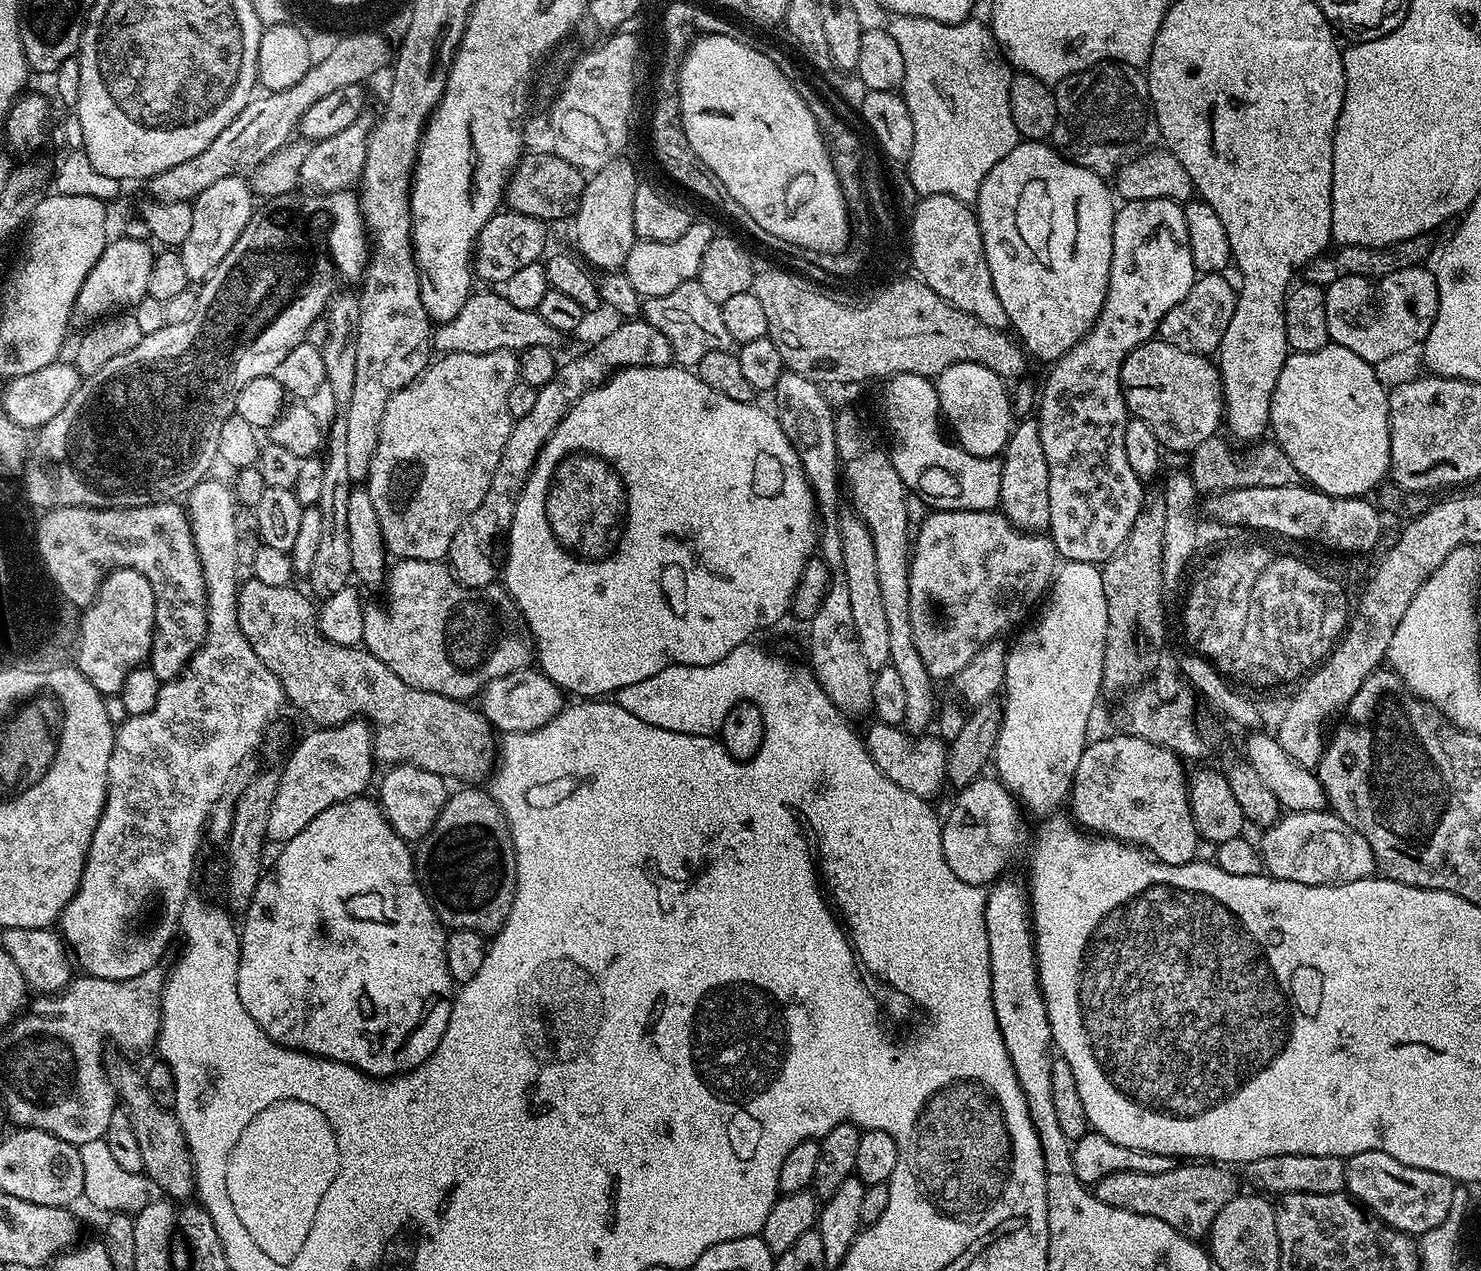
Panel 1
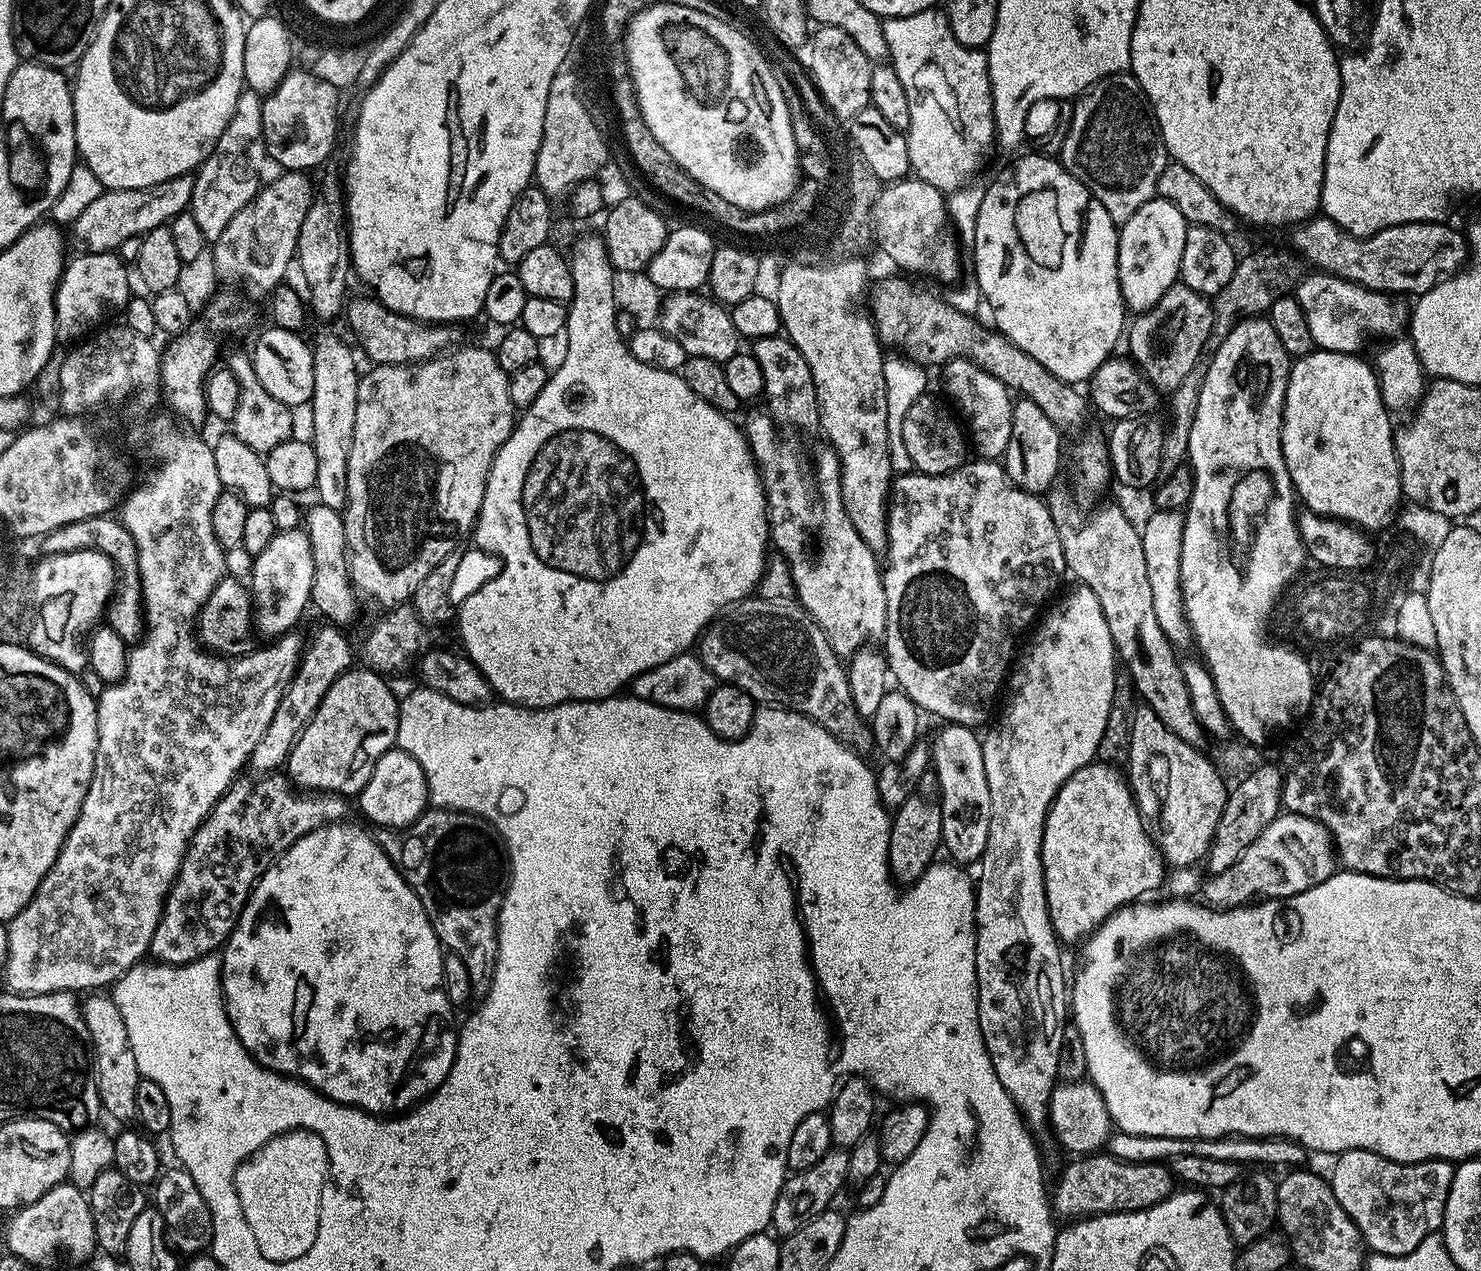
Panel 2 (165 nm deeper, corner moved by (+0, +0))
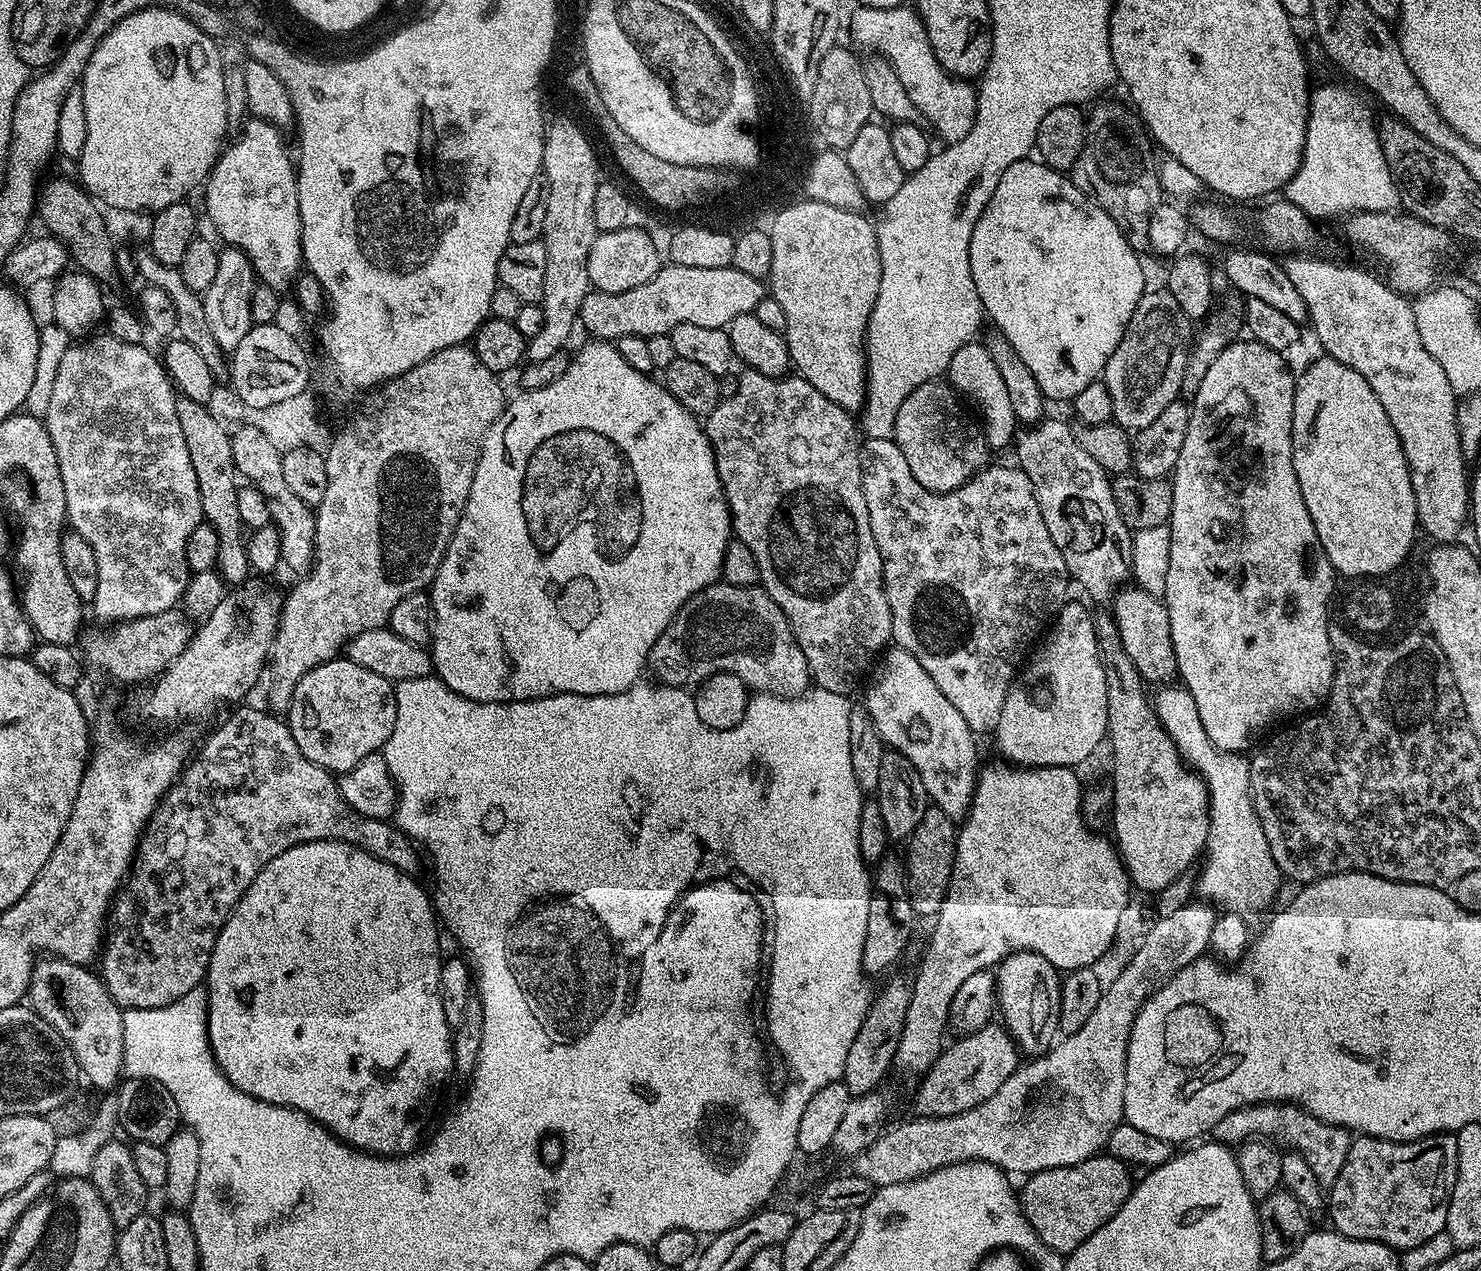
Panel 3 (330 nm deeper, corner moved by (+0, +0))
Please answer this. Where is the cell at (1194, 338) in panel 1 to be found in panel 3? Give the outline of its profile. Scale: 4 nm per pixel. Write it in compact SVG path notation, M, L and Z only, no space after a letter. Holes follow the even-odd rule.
M1145 291L1122 334L1122 342L1118 342L1118 350L1110 354L1102 373L1102 383L1110 390L1115 423L1129 430L1145 428L1178 399L1193 339L1193 321L1182 314L1174 294Z

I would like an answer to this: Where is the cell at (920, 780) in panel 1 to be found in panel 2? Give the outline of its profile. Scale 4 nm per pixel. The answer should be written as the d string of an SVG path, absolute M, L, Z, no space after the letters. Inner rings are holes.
M749 598L740 600L737 604L733 604L721 611L716 617L709 622L707 628L700 633L698 641L698 657L704 664L706 670L712 672L717 681L733 684L742 690L746 690L746 694L750 694L752 699L764 706L775 706L777 708L787 708L794 712L800 712L804 716L810 717L814 723L822 725L827 732L836 740L841 740L843 744L848 745L853 752L857 754L868 754L872 752L874 745L872 741L872 731L869 728L869 721L865 717L858 714L858 710L854 710L854 702L850 698L850 686L848 685L848 674L845 665L842 663L841 657L836 655L836 651L830 646L830 642L811 616L800 607L799 603L792 600L783 600L782 602L770 602L759 598Z

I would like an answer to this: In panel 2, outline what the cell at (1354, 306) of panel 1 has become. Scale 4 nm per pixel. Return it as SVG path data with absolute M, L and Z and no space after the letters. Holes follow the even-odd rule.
M1319 270L1305 275L1296 285L1294 295L1298 306L1302 306L1302 314L1306 314L1310 338L1314 338L1316 348L1322 352L1356 354L1361 351L1359 348L1364 344L1364 336L1396 338L1410 324L1410 308L1407 303L1403 304L1403 299L1387 292L1375 292Z

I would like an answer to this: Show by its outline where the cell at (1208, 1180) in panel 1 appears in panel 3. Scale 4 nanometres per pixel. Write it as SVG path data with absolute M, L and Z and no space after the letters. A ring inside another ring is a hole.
M1097 1154L1074 1166L1058 1166L1033 1172L1024 1189L1019 1189L1020 1207L1038 1238L1050 1250L1067 1254L1090 1234L1094 1234L1126 1202L1132 1192L1134 1179L1129 1165L1107 1154Z

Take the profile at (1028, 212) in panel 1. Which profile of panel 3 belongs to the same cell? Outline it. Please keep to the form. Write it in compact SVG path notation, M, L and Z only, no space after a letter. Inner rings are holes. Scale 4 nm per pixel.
M1036 158L1019 160L1014 162L1014 166L1006 166L1006 174L998 178L998 186L994 186L994 194L990 194L990 202L986 202L986 210L982 210L974 226L974 234L970 234L970 274L978 290L983 315L987 319L989 316L998 331L1006 334L1010 346L1018 350L1022 362L1026 362L1030 374L1034 374L1034 379L1038 382L1038 386L1042 386L1044 395L1049 401L1071 402L1081 390L1086 390L1086 386L1097 383L1110 354L1118 350L1118 342L1122 342L1122 334L1146 291L1144 268L1140 265L1140 256L1141 253L1130 246L1130 242L1124 237L1124 232L1114 222L1114 218L1110 218L1106 210L1098 207L1087 192L1078 190L1078 186L1073 184L1065 173L1049 168L1047 164Z

